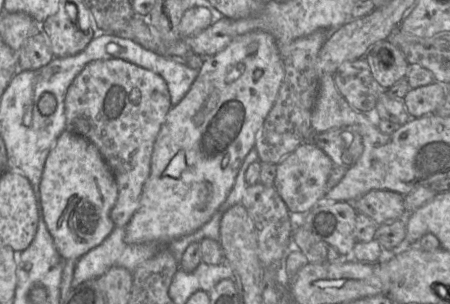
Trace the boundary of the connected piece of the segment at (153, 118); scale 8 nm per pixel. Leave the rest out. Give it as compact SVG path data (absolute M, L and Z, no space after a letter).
M122 59L90 62L67 90L66 129L84 137L98 149L117 183L117 199L110 212L115 226L125 227L139 206L143 185L150 173L153 145L171 107L167 84L160 75Z

